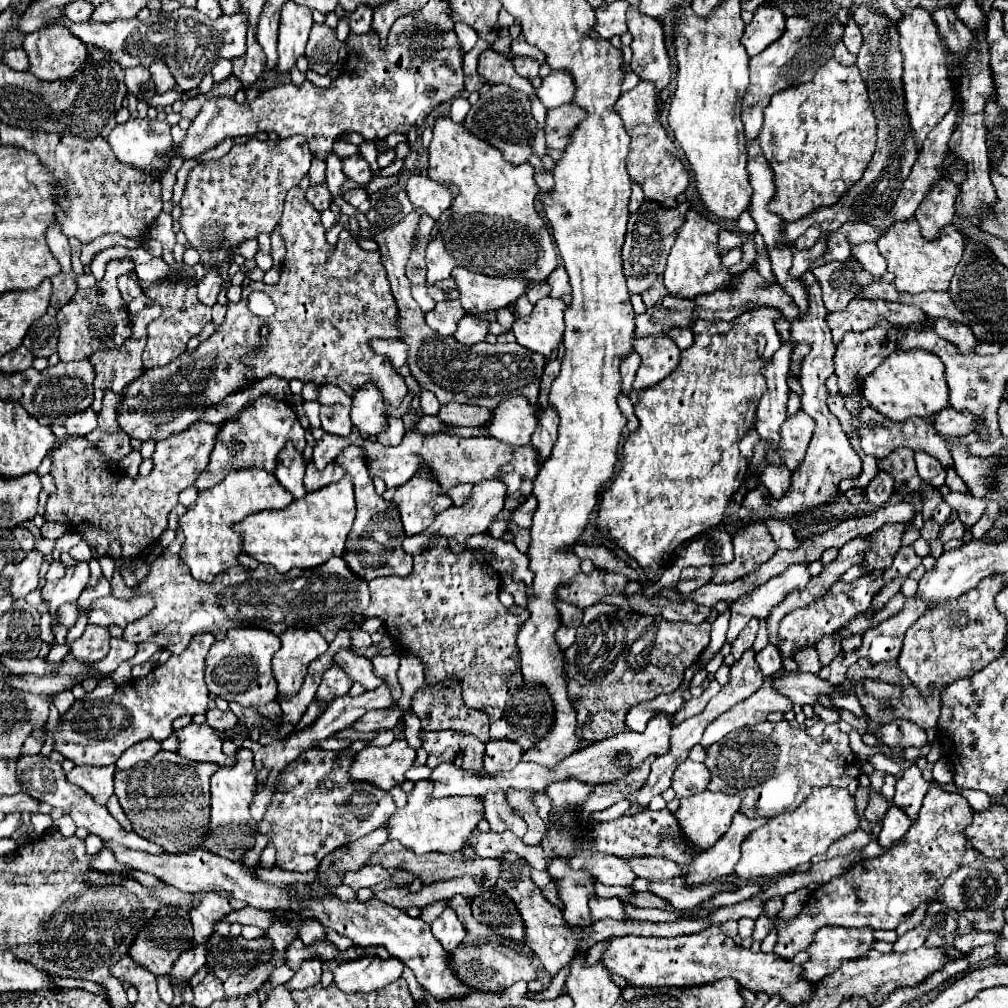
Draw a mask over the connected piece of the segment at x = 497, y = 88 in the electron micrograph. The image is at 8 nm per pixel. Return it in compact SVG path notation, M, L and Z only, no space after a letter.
M491 85L487 93L481 93L479 101L471 105L467 117L463 119L463 127L475 137L481 137L489 145L497 147L503 153L505 161L509 163L519 165L519 163L525 163L529 155L533 155L529 141L537 133L537 121L531 115L529 99L525 93L515 91L507 85Z

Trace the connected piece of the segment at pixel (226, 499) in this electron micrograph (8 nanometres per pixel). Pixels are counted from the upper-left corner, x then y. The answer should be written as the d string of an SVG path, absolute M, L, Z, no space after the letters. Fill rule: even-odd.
M233 469L225 481L219 485L205 489L199 493L197 501L187 507L187 513L181 517L181 529L185 533L185 547L183 547L183 561L189 565L191 575L199 581L213 581L221 571L231 569L237 565L237 555L241 553L241 541L237 533L231 529L231 525L239 519L245 519L247 515L255 511L265 511L265 509L283 509L293 501L293 495L273 477L273 473L267 473L263 469Z

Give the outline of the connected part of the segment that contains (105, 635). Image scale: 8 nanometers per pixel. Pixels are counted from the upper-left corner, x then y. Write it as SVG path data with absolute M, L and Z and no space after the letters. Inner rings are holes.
M87 625L81 639L71 645L71 653L77 659L97 663L109 653L109 629L97 629L97 625Z

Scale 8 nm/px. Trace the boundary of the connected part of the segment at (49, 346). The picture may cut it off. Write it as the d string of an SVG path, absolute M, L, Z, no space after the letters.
M43 315L41 319L37 319L31 329L27 331L23 345L35 355L35 357L49 357L57 351L57 319Z

